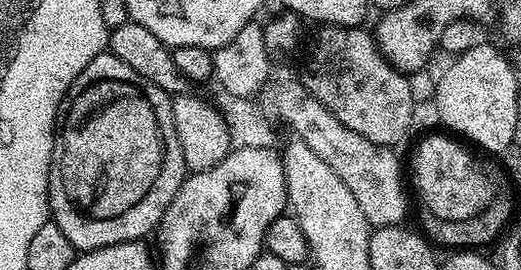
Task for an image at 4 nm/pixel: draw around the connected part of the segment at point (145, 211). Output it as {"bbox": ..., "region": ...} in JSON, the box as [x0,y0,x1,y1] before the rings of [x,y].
{"bbox":[47,52,188,252],"region":[[[110,52],[99,54],[73,80],[73,84],[67,89],[67,95],[59,105],[59,116],[57,119],[57,129],[55,132],[55,143],[51,153],[51,167],[49,168],[49,184],[47,185],[47,200],[49,203],[49,214],[53,221],[59,225],[61,232],[69,236],[69,240],[75,246],[76,251],[86,252],[105,248],[113,244],[122,242],[137,242],[146,239],[147,233],[158,231],[159,222],[163,219],[163,214],[169,208],[173,196],[177,196],[177,188],[181,188],[185,175],[188,173],[185,160],[181,156],[181,144],[177,140],[177,132],[173,128],[173,112],[171,111],[172,95],[165,93],[161,88],[157,88],[149,80],[137,76],[129,64],[121,64],[117,56]]]}

